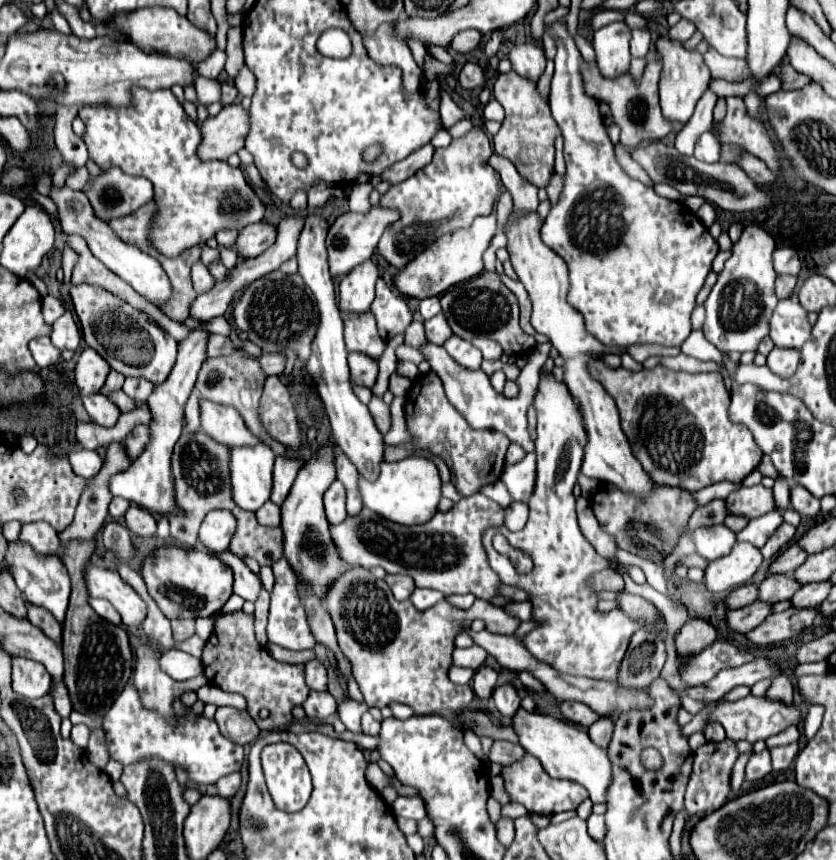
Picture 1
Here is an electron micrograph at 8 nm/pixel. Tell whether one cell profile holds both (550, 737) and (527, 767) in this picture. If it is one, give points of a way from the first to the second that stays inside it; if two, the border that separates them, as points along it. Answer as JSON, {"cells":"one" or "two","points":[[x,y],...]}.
{"cells":"two","points":[[526,752],[538,759],[538,762],[541,763],[546,774],[550,775],[550,778],[569,780],[570,782],[582,785],[589,792],[589,798]]}

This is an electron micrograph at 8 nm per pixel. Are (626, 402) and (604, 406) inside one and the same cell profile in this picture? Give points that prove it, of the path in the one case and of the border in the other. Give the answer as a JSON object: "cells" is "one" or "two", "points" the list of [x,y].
{"cells":"two","points":[[603,358],[593,359],[588,362],[588,372],[593,379],[604,385],[605,391],[615,400],[619,410],[621,429],[627,436],[635,456]]}

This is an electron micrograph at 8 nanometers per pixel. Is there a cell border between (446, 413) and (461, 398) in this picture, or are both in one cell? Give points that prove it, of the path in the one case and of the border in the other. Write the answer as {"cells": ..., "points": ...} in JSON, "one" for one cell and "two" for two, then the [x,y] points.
{"cells":"two","points":[[433,371],[441,378],[441,381],[444,383],[447,399],[462,413],[462,418],[465,418],[466,422],[473,429],[486,430]]}

